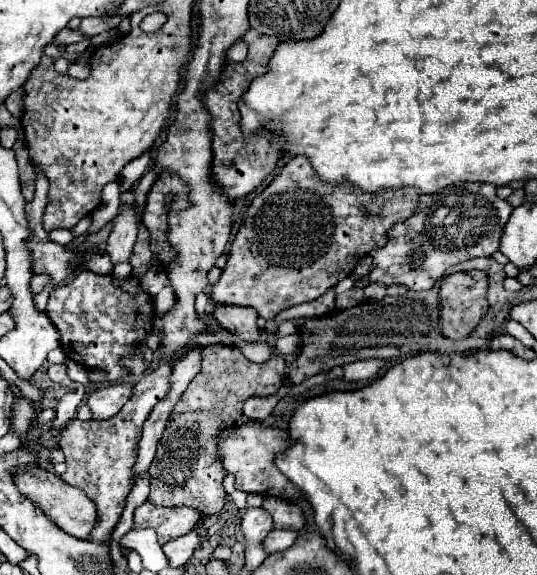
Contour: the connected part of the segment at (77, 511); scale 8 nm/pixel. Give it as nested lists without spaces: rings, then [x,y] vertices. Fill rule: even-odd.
[[[26,468],[26,470],[22,470],[16,476],[16,486],[20,488],[20,492],[24,492],[26,498],[30,498],[34,504],[38,504],[42,508],[42,512],[54,524],[58,524],[70,536],[90,540],[92,528],[96,526],[96,504],[92,504],[92,500],[84,492],[64,484],[64,480],[60,480],[60,476],[54,476],[52,472],[46,472],[42,468]]]

